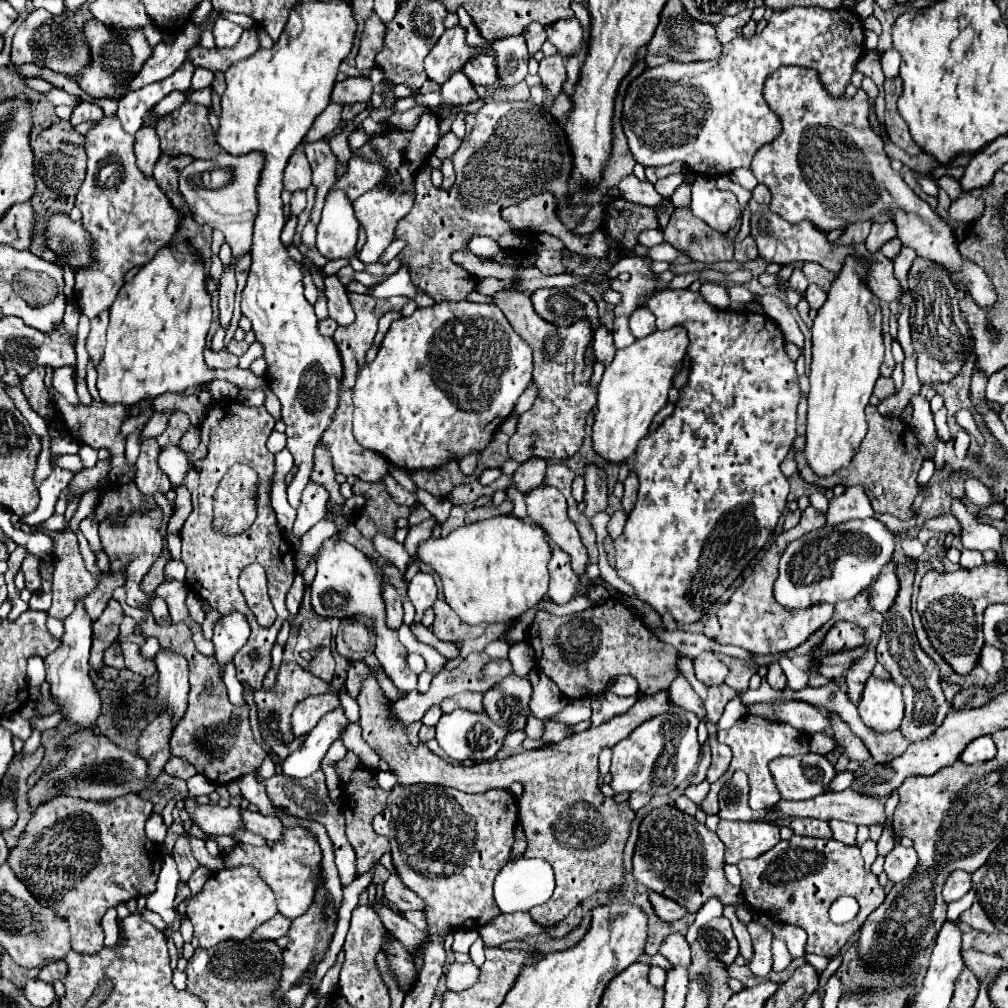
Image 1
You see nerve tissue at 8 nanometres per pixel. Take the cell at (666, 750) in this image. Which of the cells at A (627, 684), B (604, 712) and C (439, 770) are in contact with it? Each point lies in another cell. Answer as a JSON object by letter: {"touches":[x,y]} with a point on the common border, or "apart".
{"A":"apart","B":"apart","C":{"touches":[640,724]}}

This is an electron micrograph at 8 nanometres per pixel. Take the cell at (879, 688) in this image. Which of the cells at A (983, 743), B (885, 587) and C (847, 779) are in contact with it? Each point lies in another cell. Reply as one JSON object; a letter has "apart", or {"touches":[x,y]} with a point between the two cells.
{"A":"apart","B":"apart","C":"apart"}

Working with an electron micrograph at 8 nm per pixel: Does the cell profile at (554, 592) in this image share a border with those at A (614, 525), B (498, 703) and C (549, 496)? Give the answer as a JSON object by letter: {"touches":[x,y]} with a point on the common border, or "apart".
{"A":"apart","B":"apart","C":{"touches":[570,559]}}

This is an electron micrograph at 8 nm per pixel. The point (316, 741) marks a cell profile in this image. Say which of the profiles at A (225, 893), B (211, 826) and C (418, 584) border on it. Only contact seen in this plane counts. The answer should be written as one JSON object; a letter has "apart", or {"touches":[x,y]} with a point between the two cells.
{"A":"apart","B":"apart","C":"apart"}

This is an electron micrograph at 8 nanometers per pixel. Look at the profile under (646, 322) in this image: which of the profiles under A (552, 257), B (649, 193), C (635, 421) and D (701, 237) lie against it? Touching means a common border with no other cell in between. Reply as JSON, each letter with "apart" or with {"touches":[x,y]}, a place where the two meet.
{"A":"apart","B":"apart","C":{"touches":[644,336]},"D":"apart"}

